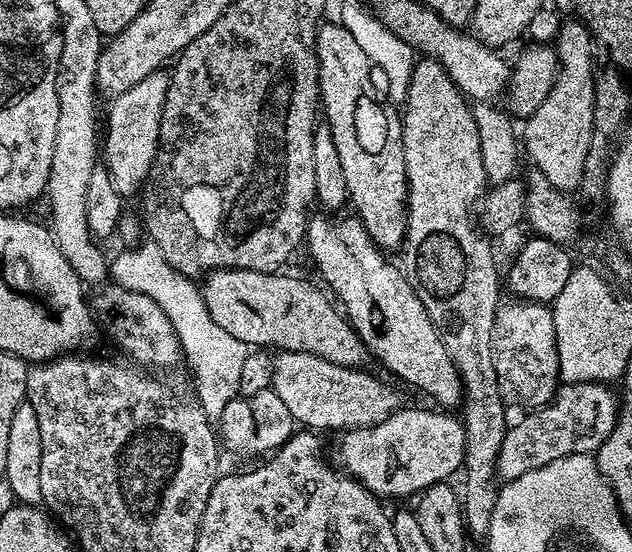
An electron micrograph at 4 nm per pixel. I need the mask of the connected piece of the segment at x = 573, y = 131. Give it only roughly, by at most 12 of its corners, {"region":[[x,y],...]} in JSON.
{"region":[[560,26],[558,71],[524,122],[547,183],[576,190],[593,134],[595,42]]}

